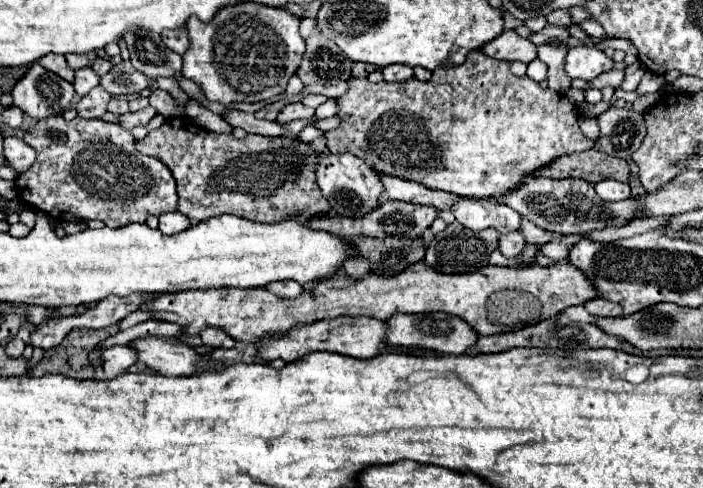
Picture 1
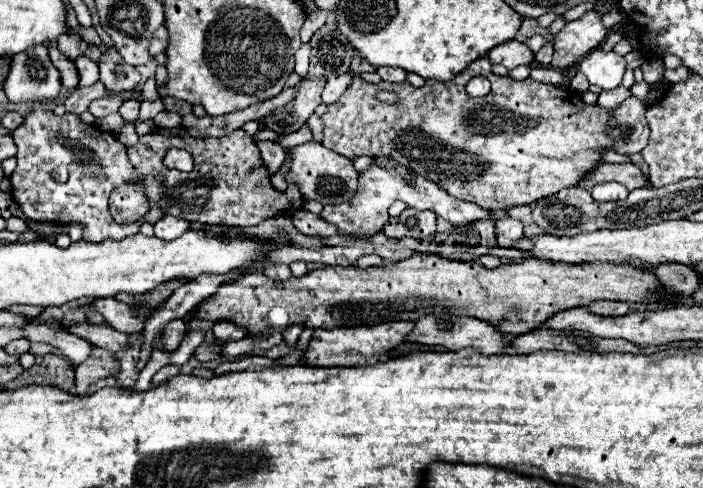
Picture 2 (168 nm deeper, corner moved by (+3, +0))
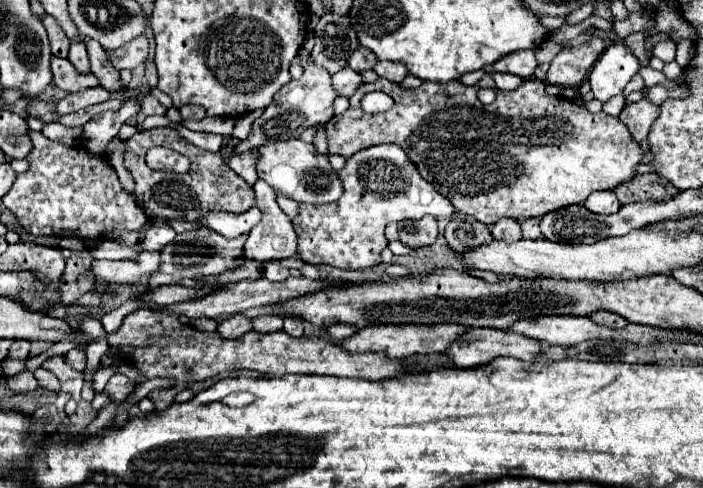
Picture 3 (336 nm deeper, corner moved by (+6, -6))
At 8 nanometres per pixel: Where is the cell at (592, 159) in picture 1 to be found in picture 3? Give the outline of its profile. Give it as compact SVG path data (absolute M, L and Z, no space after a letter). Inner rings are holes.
M638 174L636 178L616 186L614 192L622 204L642 200L664 200L678 194L678 190L658 174Z

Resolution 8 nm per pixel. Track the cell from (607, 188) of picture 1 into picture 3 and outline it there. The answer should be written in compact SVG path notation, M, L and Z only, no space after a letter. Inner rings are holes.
M602 190L602 192L590 194L586 198L584 206L596 214L614 214L620 210L620 202L612 190Z

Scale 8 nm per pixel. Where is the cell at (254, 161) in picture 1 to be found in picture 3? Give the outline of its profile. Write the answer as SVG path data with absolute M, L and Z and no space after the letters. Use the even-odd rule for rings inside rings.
M152 128L152 130L142 130L128 138L126 142L126 154L124 154L124 164L130 170L132 178L136 180L136 198L144 204L144 210L156 218L156 220L186 220L186 222L198 222L202 220L208 212L232 212L232 214L242 214L250 208L256 206L256 196L252 186L238 176L222 158L220 152L208 152L200 150L194 144L186 142L174 128ZM154 146L164 146L172 148L176 152L182 152L184 156L190 158L192 168L186 174L162 174L146 166L146 152Z

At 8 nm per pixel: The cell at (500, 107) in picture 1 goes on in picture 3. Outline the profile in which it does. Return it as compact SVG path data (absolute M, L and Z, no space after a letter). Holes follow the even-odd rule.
M486 74L474 86L452 80L444 84L422 82L420 88L404 90L398 84L378 78L372 84L362 84L350 98L348 110L324 126L328 134L328 154L342 154L350 158L372 144L396 144L416 164L420 176L440 194L448 196L458 212L470 214L486 226L496 224L500 218L542 218L552 210L582 204L590 192L612 190L614 186L630 180L636 174L634 168L642 158L642 150L640 144L632 140L620 118L606 112L592 114L584 106L562 96L546 96L544 86L544 82L528 78L516 90L500 90L496 88L492 74ZM476 88L492 88L496 92L496 100L482 106L476 98ZM372 90L390 94L396 102L394 108L386 114L366 114L360 108L360 100Z

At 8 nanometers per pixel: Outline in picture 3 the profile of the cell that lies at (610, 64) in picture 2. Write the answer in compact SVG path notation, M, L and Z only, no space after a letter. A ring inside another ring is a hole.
M610 44L596 60L588 76L594 98L606 102L616 94L622 94L624 86L638 72L638 68L638 58L624 44Z

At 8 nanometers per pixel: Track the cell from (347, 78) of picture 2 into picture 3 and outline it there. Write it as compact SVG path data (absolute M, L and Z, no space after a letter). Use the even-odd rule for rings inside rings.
M348 66L332 76L334 90L338 92L338 96L344 96L344 98L350 98L360 84L362 84L362 76Z

